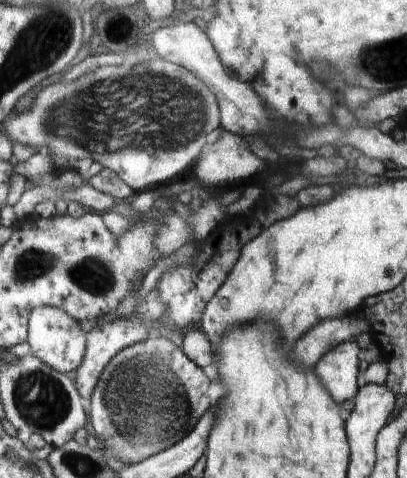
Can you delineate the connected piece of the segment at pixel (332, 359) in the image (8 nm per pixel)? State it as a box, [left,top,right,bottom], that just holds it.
[314,340,359,405]

